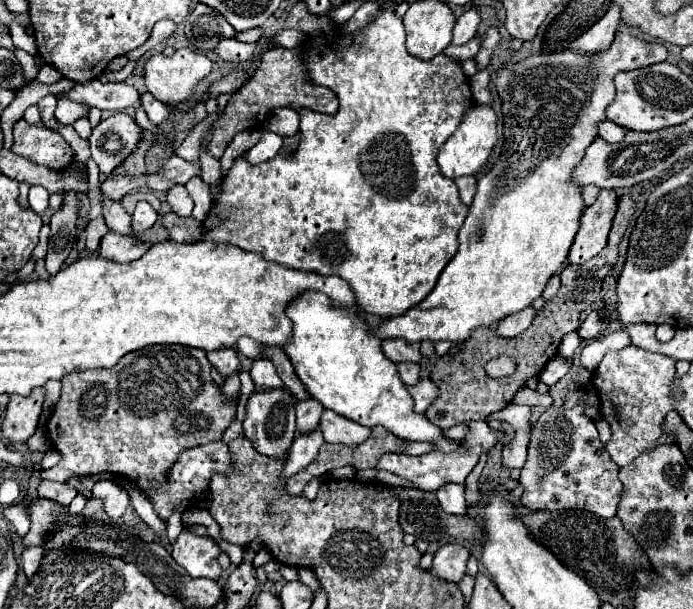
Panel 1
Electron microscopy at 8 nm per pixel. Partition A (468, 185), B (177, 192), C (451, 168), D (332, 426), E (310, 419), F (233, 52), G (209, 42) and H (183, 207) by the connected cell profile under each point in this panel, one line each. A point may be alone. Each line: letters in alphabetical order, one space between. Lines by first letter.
A
B H
C
D
E
F
G

